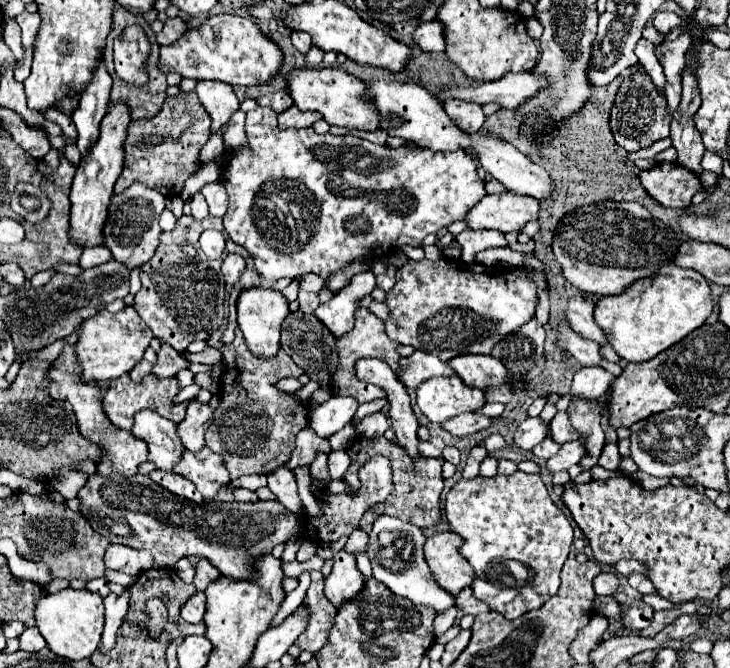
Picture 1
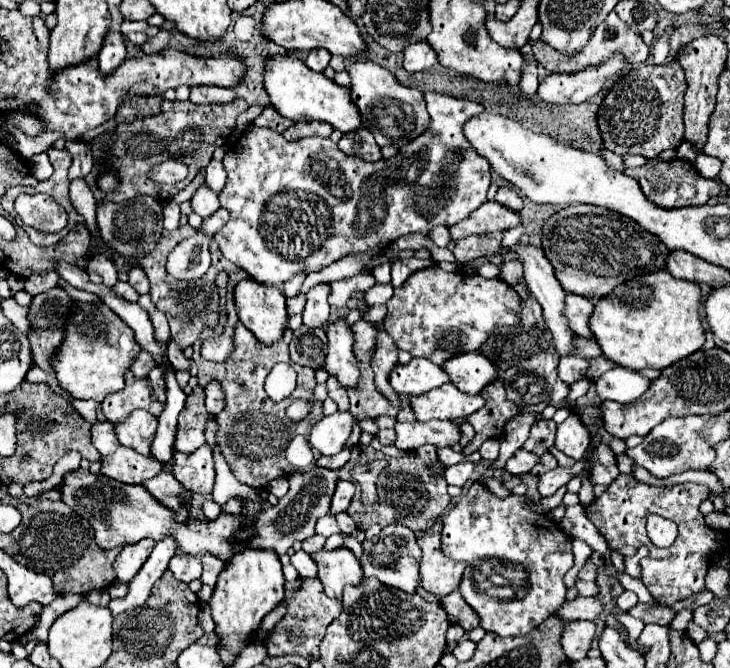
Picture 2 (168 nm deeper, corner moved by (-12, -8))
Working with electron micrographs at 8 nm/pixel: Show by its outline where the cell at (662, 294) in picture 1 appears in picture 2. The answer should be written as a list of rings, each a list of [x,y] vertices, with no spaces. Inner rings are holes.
[[[658,270],[632,278],[616,286],[612,294],[600,298],[592,312],[590,328],[602,348],[602,354],[616,364],[630,370],[662,370],[702,348],[706,336],[700,320],[700,306],[700,284],[678,280],[666,270]]]

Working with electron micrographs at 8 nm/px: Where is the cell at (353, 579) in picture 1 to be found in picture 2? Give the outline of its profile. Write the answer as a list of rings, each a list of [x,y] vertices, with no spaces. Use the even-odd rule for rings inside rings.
[[[336,548],[332,552],[320,550],[312,554],[318,562],[318,578],[324,584],[324,592],[330,598],[342,598],[344,586],[356,586],[362,582],[362,566],[348,548]]]

